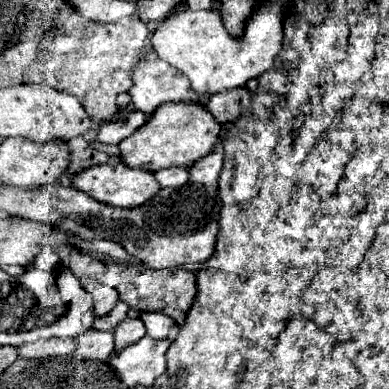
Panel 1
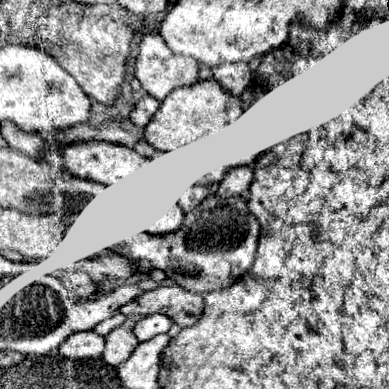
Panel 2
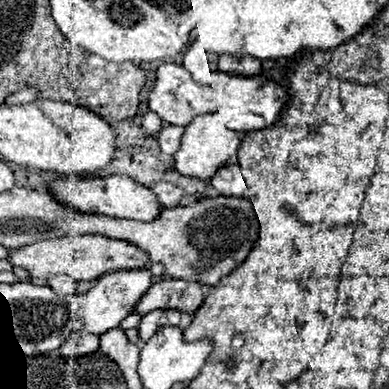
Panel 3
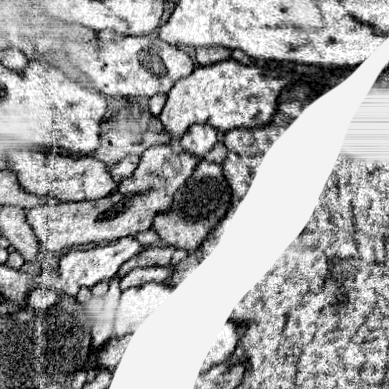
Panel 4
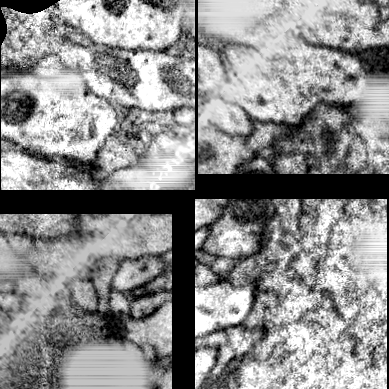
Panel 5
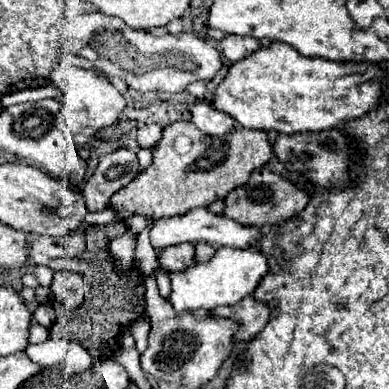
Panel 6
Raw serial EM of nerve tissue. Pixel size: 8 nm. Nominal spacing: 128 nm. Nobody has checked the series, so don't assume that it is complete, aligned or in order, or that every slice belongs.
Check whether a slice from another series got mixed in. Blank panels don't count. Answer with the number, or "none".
none

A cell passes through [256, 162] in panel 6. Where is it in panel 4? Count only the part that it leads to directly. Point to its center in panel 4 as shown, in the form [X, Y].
[159, 175]

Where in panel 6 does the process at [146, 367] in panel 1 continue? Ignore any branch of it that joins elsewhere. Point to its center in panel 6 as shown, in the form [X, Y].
[232, 274]

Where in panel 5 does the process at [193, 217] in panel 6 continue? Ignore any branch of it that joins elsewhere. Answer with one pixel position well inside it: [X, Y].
[133, 274]

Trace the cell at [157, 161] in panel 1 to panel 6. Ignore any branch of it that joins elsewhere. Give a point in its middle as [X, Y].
[276, 90]

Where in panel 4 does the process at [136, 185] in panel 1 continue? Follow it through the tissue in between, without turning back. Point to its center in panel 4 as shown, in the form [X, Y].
[71, 179]

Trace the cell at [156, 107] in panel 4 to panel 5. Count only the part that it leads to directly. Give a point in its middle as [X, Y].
[185, 116]

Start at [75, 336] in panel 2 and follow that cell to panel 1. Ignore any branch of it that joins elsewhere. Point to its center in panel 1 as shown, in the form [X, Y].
[96, 345]

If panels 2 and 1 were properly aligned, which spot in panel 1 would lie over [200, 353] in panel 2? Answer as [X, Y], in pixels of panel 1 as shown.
[207, 340]

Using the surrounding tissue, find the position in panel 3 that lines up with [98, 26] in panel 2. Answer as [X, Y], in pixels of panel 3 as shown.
[122, 68]

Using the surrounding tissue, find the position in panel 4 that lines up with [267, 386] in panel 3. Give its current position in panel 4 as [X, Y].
[273, 376]

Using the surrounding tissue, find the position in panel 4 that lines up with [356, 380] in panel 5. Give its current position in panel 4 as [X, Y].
[362, 387]

